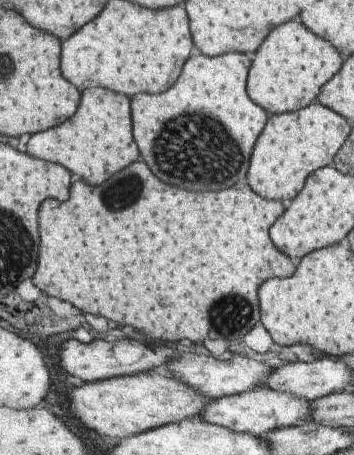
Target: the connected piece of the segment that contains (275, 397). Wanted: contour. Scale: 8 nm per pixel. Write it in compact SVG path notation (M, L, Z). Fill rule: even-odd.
M260 388L244 393L227 395L212 399L198 417L207 424L216 424L229 428L233 432L261 436L269 430L287 428L287 426L300 425L309 421L311 416L311 404L307 399L295 398L287 392L277 392L271 388Z

